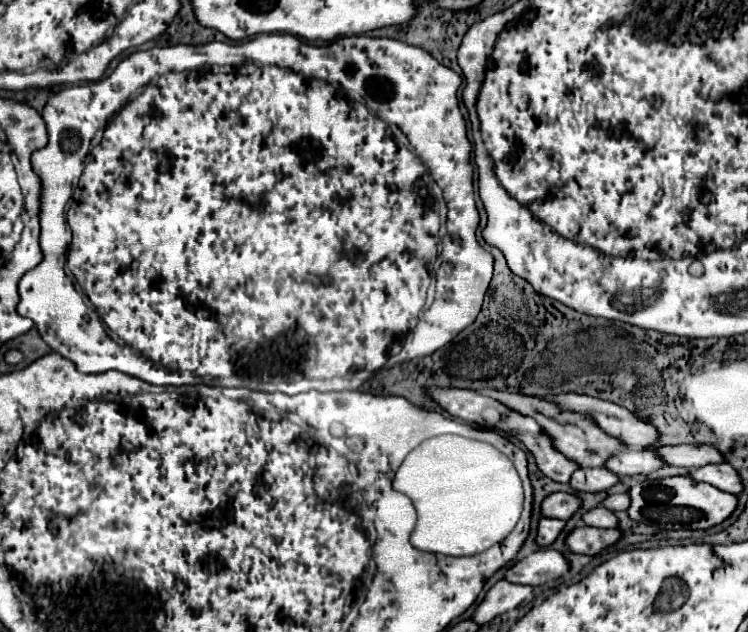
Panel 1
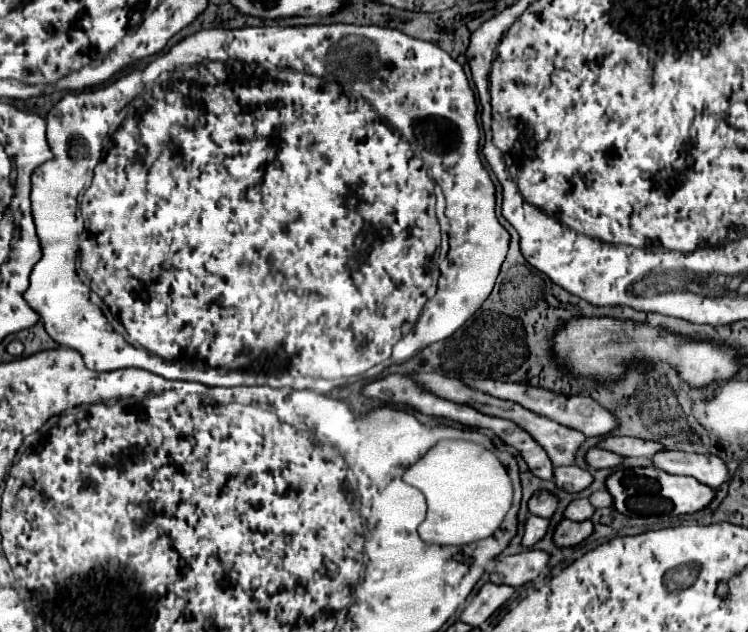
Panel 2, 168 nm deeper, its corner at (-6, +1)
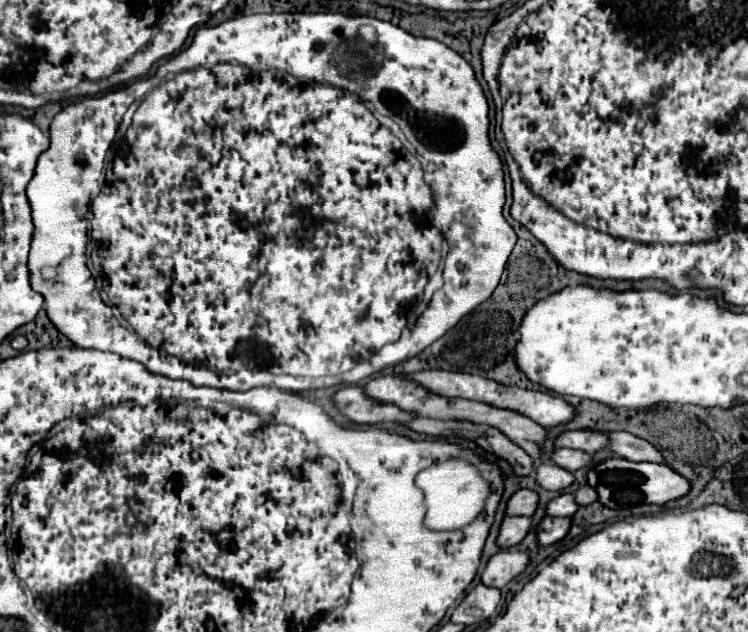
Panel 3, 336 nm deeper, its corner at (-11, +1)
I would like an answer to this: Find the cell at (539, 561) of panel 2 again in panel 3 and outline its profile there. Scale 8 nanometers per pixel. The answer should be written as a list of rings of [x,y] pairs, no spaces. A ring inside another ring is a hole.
[[[517,549],[499,551],[487,561],[485,571],[481,573],[481,583],[487,587],[501,589],[519,573],[523,573],[527,563],[529,563],[529,555],[523,551],[517,551]]]

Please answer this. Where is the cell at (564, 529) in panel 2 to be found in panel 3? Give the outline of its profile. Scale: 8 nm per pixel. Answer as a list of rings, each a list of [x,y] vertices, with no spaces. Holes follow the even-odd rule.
[[[543,517],[543,521],[539,523],[537,527],[537,543],[539,545],[551,545],[551,543],[557,543],[561,541],[567,531],[569,531],[569,525],[571,525],[571,519],[559,519],[559,517]]]

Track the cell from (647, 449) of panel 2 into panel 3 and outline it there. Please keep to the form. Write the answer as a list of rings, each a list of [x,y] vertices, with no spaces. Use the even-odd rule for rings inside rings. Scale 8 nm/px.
[[[563,431],[561,435],[557,435],[555,445],[567,449],[579,449],[585,453],[595,453],[607,447],[607,437],[595,431]]]

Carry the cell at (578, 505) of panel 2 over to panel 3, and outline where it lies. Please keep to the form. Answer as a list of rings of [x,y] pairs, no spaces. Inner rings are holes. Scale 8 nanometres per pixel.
[[[563,493],[563,495],[557,495],[555,499],[551,499],[545,507],[545,513],[551,515],[551,517],[573,517],[573,513],[577,511],[577,503],[575,503],[575,497],[569,495],[569,493]]]

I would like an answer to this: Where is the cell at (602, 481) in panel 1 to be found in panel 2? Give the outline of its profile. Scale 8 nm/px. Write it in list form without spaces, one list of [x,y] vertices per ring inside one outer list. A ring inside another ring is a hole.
[[[570,465],[570,467],[554,467],[554,483],[568,491],[568,493],[578,493],[584,491],[592,485],[594,477],[588,473],[588,469]]]

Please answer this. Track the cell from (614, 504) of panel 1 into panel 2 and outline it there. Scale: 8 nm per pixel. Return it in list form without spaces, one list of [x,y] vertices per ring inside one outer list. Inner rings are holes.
[[[596,491],[596,493],[590,495],[590,503],[592,503],[594,507],[612,507],[612,505],[614,505],[612,501],[614,501],[614,499],[610,497],[608,491]]]

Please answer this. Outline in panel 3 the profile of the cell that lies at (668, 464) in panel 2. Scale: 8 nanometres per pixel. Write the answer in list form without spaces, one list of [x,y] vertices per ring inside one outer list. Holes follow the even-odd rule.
[[[605,431],[605,435],[609,439],[609,449],[617,457],[623,457],[623,459],[629,459],[629,461],[665,463],[661,453],[641,437],[635,437],[627,431]]]

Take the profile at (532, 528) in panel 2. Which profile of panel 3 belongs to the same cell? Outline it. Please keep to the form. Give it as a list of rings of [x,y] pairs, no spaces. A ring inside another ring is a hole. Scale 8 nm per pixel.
[[[505,517],[497,535],[497,547],[509,549],[515,547],[529,531],[531,519],[529,517]]]

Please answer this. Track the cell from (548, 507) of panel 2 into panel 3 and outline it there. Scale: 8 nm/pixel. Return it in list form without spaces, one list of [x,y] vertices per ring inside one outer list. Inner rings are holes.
[[[519,489],[509,497],[507,507],[505,507],[505,515],[507,517],[511,517],[511,515],[531,517],[535,509],[537,509],[537,493],[529,491],[529,489]]]

